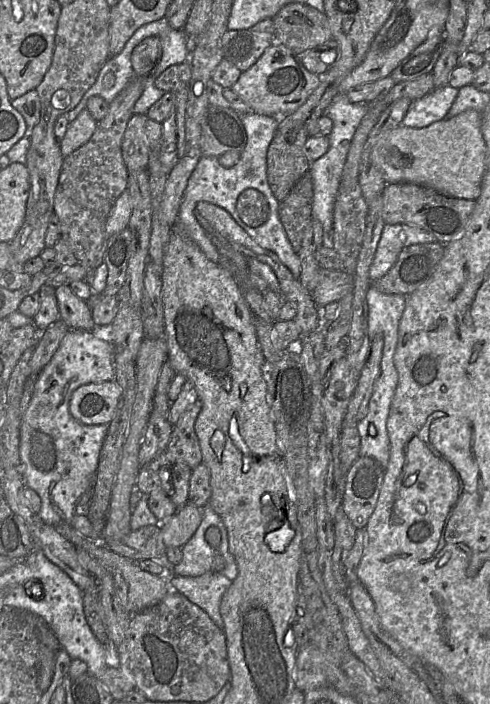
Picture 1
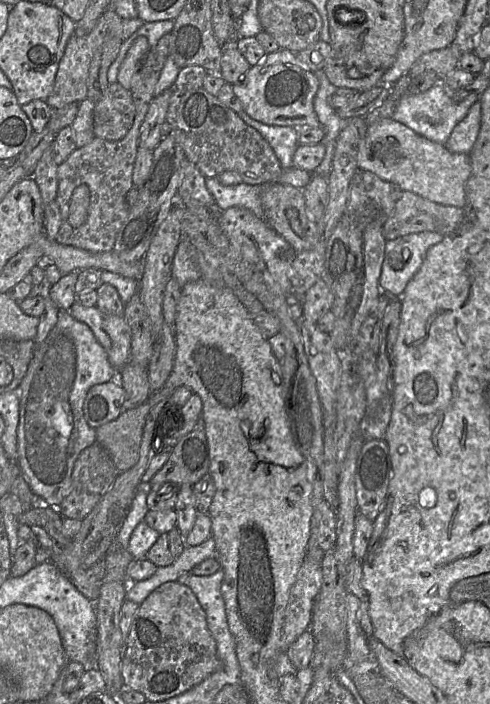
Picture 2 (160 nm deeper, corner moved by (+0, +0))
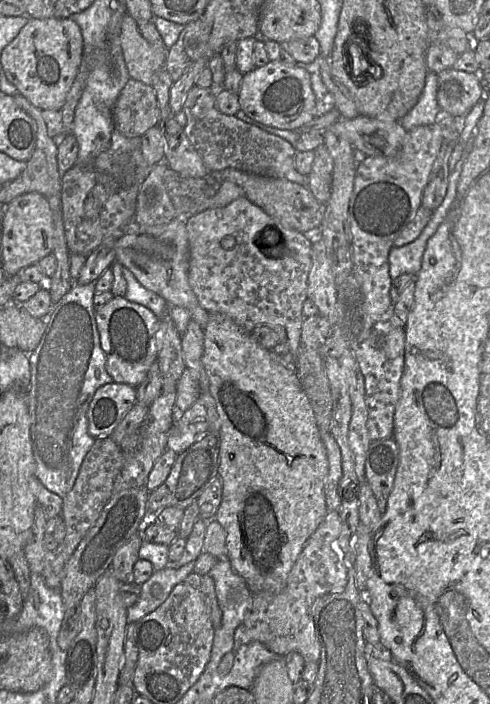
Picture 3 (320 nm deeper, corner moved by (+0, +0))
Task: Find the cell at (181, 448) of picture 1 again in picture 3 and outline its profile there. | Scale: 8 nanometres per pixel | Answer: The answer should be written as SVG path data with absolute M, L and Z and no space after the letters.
M208 431L199 441L177 454L165 482L148 494L147 509L149 514L155 514L165 507L176 507L184 510L197 500L218 474L218 444L218 437Z

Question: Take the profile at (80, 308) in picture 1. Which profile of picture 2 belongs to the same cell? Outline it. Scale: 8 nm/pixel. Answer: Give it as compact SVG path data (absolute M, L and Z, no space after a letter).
M78 301L68 311L91 328L117 370L131 361L131 330L123 315L109 315L96 306L83 306Z

